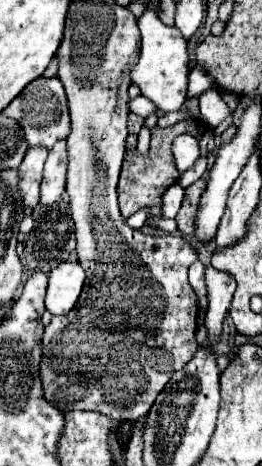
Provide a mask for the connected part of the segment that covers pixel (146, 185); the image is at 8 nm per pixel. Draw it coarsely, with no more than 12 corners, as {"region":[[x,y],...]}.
{"region":[[198,120],[152,128],[150,150],[126,152],[118,182],[124,218],[152,208],[180,173],[170,144],[198,136]]}

